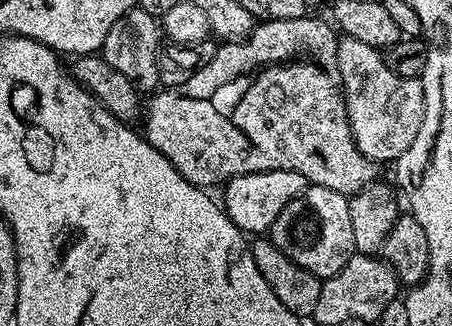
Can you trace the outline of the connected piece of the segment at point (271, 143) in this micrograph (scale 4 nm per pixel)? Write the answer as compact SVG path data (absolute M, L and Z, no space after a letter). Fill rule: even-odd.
M312 16L296 18L295 20L261 22L254 25L248 38L229 40L221 44L221 47L214 52L213 59L206 66L205 63L198 65L191 76L191 80L187 80L178 86L158 89L150 97L154 97L150 102L148 99L143 110L144 138L159 152L163 152L163 156L167 156L167 160L171 160L171 164L175 164L177 171L188 182L202 188L209 188L212 182L224 184L231 178L237 178L240 174L254 174L255 172L267 172L268 170L294 170L305 177L306 183L314 186L326 186L346 196L359 192L369 182L378 181L378 163L372 162L367 156L363 156L363 152L359 152L359 148L353 139L351 124L345 107L345 92L341 89L341 77L339 76L339 64L337 63L339 38L334 27L328 21L326 22L320 22L319 19L312 18Z

